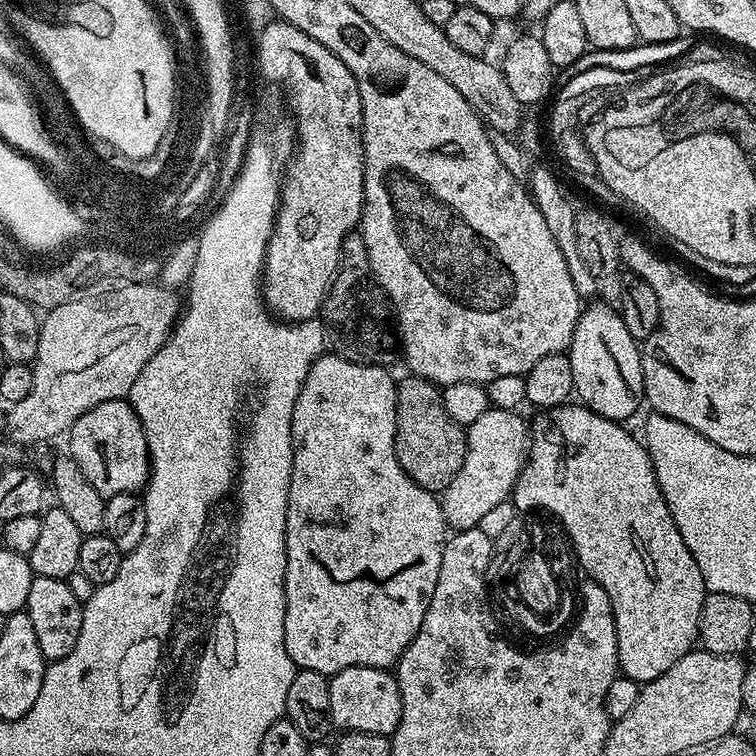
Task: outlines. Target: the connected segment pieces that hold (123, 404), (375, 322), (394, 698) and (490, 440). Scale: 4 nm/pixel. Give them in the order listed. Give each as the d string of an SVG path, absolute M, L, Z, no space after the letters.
M127 399L102 402L94 406L94 410L86 410L86 414L74 422L72 431L67 433L67 440L67 451L72 460L78 462L90 486L105 498L127 492L139 493L147 485L150 461L146 434Z
M359 231L350 233L342 242L340 268L324 298L322 323L331 351L350 362L392 366L398 360L398 336L390 319L388 296L372 276L370 258Z
M354 666L331 677L328 685L330 714L337 729L362 734L382 734L387 737L391 737L392 733L398 730L402 718L402 694L391 671Z
M488 407L486 414L467 425L468 449L462 470L454 474L454 482L446 486L439 497L445 525L449 529L474 528L480 525L485 514L494 506L505 503L512 495L512 487L520 477L528 458L530 424L520 417L519 411L498 410Z

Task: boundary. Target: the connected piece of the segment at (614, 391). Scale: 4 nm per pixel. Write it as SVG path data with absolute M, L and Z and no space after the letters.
M597 302L581 311L574 326L574 338L566 355L570 358L570 370L574 370L575 395L584 407L597 412L602 418L628 422L642 404L644 379L642 378L642 348L626 330L626 322L609 304Z

